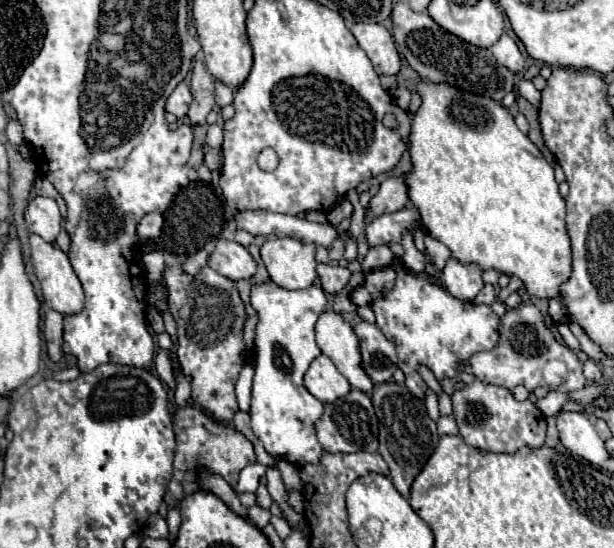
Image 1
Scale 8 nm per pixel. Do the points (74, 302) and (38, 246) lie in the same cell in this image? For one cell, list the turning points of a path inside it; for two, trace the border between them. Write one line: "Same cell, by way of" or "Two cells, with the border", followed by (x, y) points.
Same cell, by way of (58, 273)

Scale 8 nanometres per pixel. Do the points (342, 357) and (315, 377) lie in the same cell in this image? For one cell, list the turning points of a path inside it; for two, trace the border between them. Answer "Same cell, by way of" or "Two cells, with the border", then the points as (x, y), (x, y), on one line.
Two cells, with the border (323, 353), (334, 362), (336, 368), (348, 379), (348, 382), (353, 387)

